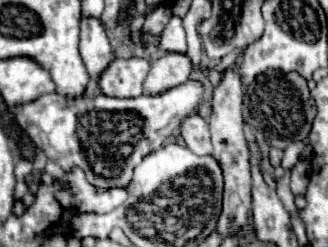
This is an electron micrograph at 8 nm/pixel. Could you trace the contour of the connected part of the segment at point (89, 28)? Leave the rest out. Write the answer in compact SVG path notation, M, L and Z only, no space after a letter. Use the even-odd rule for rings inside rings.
M82 19L80 55L84 59L88 75L94 81L98 81L100 75L104 73L104 67L108 67L108 63L112 63L114 49L98 19Z

